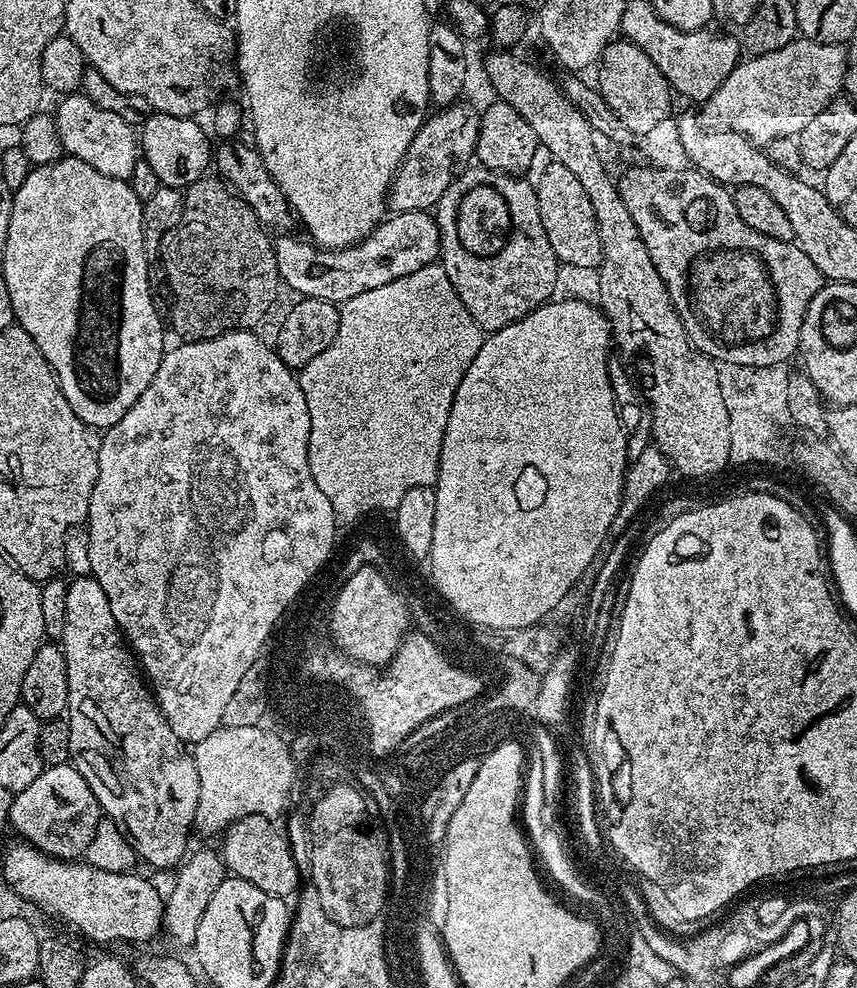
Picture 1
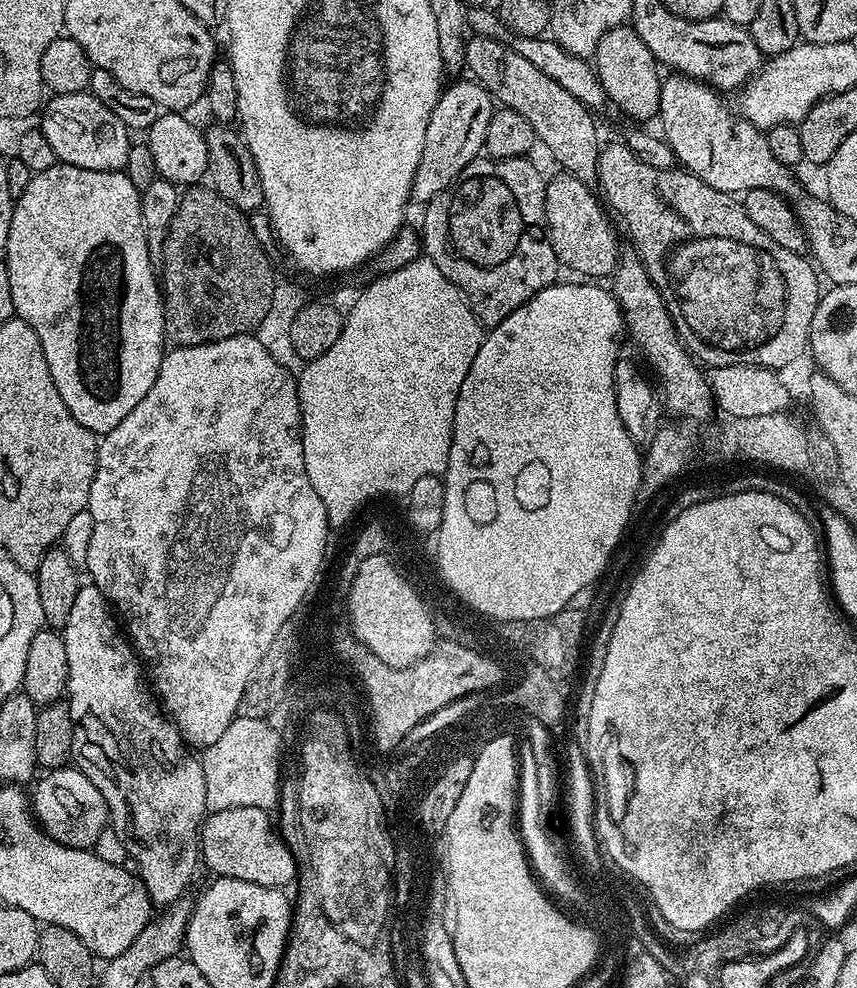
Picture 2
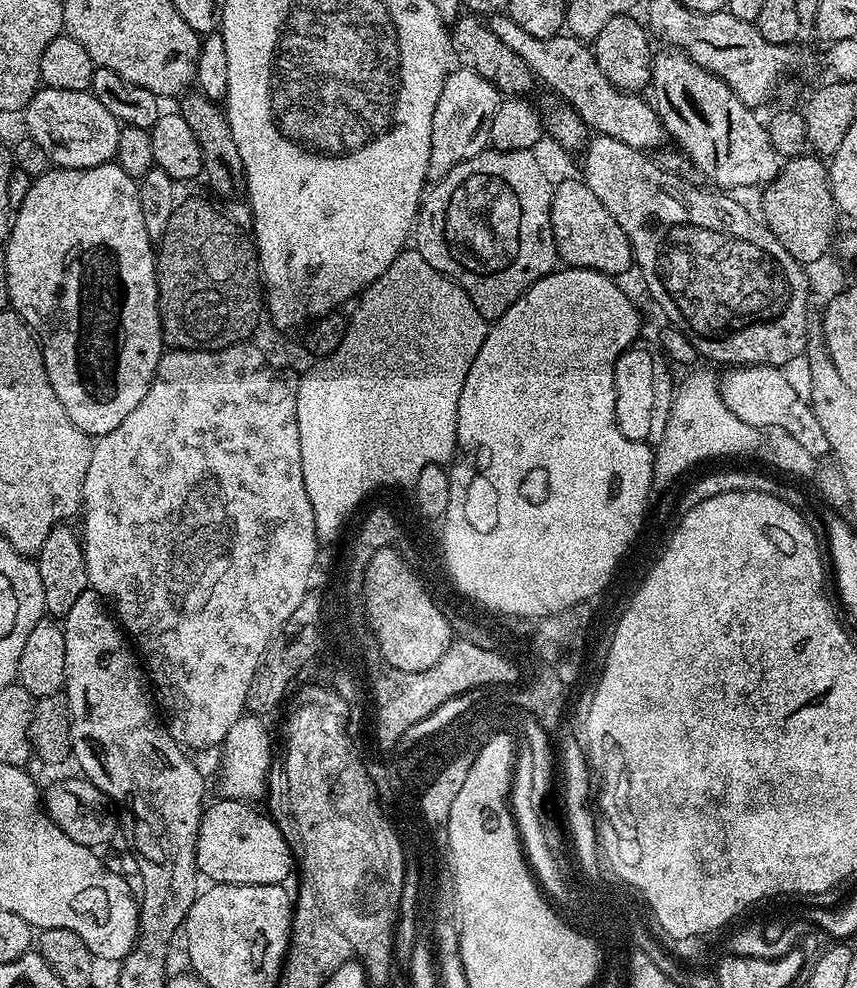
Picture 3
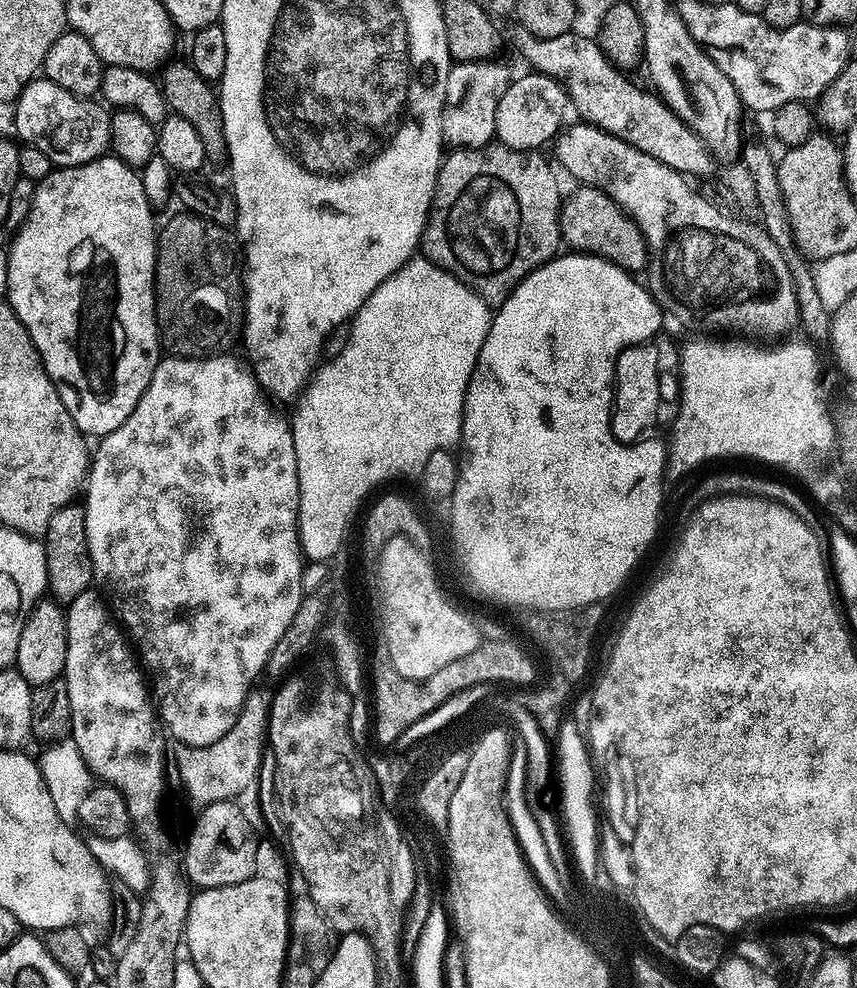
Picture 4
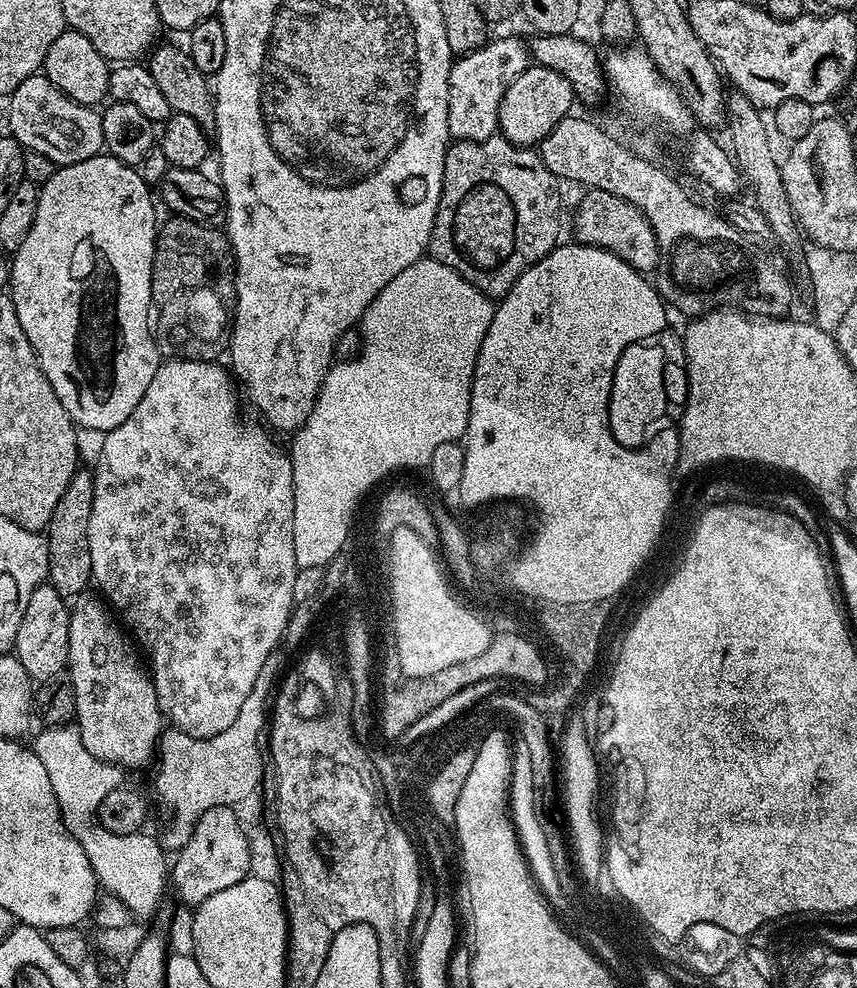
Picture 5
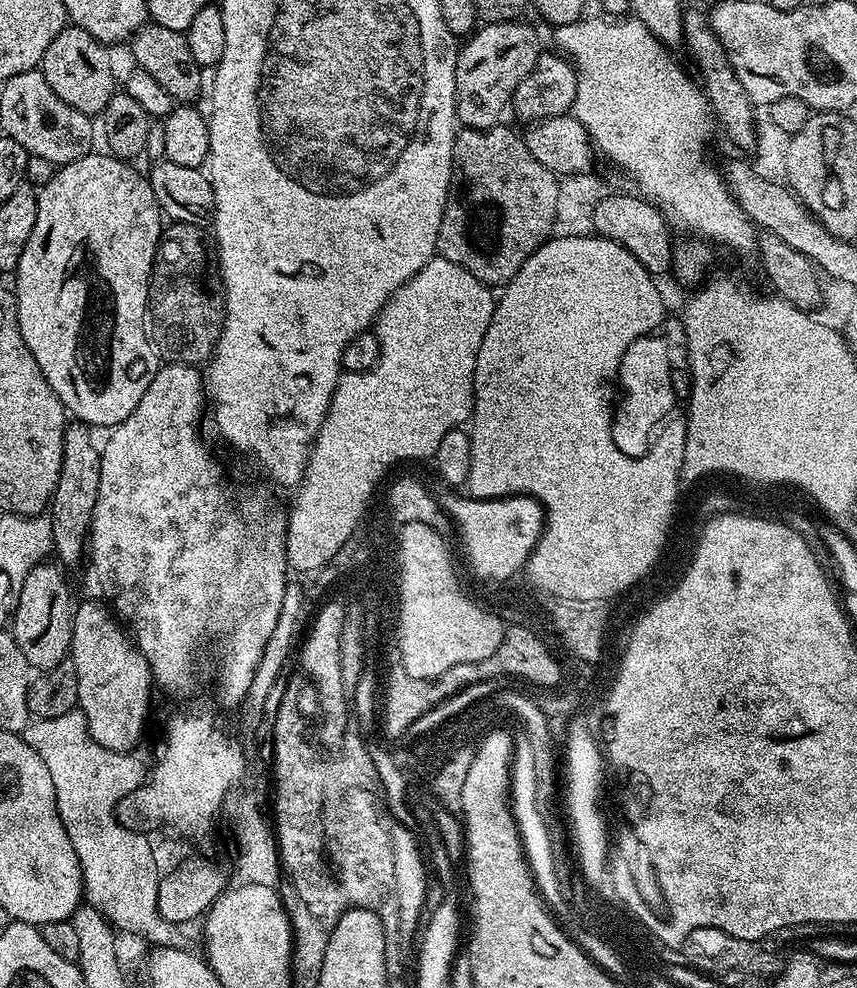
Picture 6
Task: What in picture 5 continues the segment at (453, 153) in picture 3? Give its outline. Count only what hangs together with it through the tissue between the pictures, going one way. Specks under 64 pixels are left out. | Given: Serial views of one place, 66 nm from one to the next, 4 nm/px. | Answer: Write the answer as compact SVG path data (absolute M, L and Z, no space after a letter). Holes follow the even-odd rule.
M516 36L489 39L478 50L465 52L453 63L448 83L448 135L453 141L485 140L498 132L498 106L517 72L530 67L530 48Z

